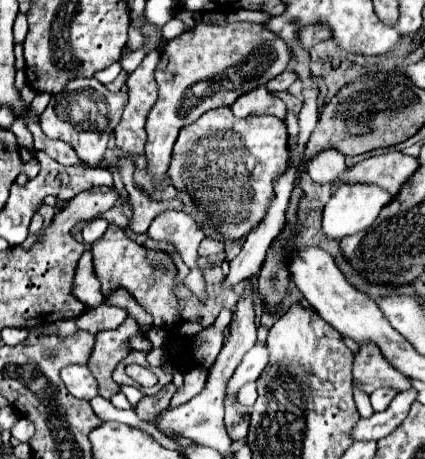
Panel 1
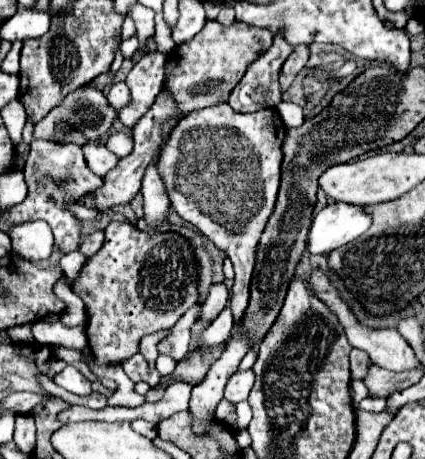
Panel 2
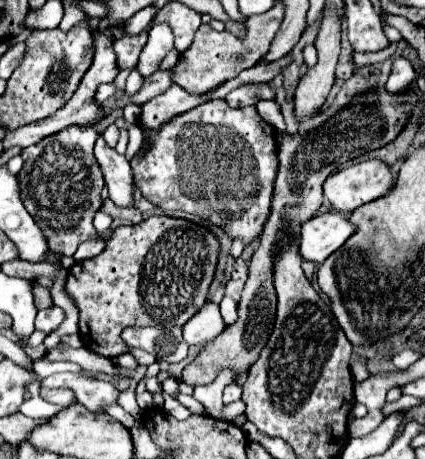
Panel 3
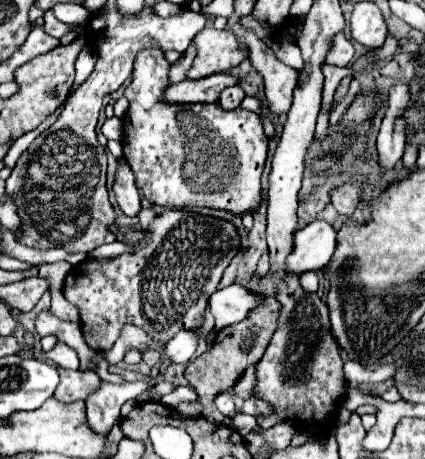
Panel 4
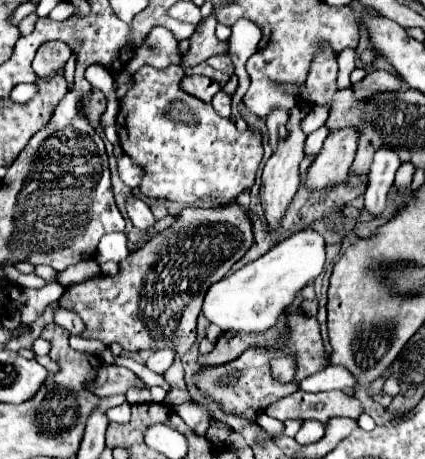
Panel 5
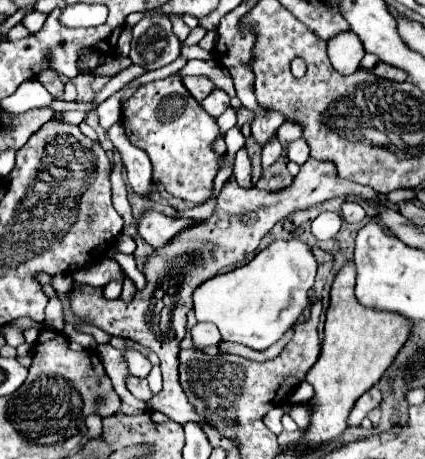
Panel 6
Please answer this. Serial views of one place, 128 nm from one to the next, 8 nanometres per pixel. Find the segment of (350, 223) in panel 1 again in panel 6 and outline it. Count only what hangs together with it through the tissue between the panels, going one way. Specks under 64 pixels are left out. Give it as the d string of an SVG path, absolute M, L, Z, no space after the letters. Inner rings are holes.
M298 238L276 240L248 264L218 274L206 280L202 288L196 288L196 320L216 324L226 342L240 342L254 350L266 350L296 324L302 310L310 304L308 290L314 284L316 268L316 258L306 242Z

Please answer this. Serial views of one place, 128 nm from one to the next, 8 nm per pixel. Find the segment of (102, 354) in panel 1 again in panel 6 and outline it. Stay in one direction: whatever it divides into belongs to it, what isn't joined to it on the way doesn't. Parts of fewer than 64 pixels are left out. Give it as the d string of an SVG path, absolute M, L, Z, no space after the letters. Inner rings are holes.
M308 158L306 164L302 164L298 176L294 178L292 186L284 188L284 192L260 192L256 188L250 188L250 190L242 190L234 176L228 178L228 182L224 184L220 196L216 198L216 210L210 218L206 220L200 220L196 222L194 226L182 230L180 234L176 234L168 244L164 244L162 248L154 250L152 254L148 254L144 258L144 276L146 276L146 286L142 290L138 290L130 302L124 302L124 300L106 300L104 294L102 294L102 288L92 288L92 286L82 286L82 288L74 288L70 292L70 310L74 312L74 316L78 316L80 320L84 320L86 324L92 324L112 336L120 336L120 338L128 338L132 342L138 342L142 346L148 346L150 350L154 350L160 358L160 368L162 368L162 376L164 376L164 388L160 394L152 396L150 402L146 402L150 406L150 410L158 410L166 416L170 416L172 420L176 420L178 424L184 424L188 420L196 420L200 424L208 424L206 418L198 416L194 406L188 402L188 398L184 396L184 390L180 386L180 378L178 378L178 352L180 352L180 342L184 340L184 336L188 334L188 328L186 328L186 316L188 312L192 310L192 294L194 290L206 282L208 278L214 278L222 268L226 266L232 266L232 264L238 264L246 258L246 254L254 252L260 244L260 240L264 238L264 234L282 218L290 216L292 212L296 210L302 210L302 208L310 208L314 204L320 204L320 202L326 202L330 198L336 198L336 196L352 196L352 198L364 198L370 202L370 206L376 208L376 212L380 216L384 216L386 208L380 208L376 206L374 198L376 198L376 192L368 186L360 186L356 182L348 182L344 178L338 176L336 172L336 166L332 160L316 160L316 158Z

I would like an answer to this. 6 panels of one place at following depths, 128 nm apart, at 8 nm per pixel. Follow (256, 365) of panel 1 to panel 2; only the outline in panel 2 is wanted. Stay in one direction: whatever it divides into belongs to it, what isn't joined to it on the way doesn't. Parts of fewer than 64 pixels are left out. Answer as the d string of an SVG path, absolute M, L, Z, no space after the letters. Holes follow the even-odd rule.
M252 368L250 370L240 370L240 372L236 372L228 380L226 390L224 390L224 398L230 404L238 404L240 400L246 400L248 398L252 386L254 386L254 372L252 372Z

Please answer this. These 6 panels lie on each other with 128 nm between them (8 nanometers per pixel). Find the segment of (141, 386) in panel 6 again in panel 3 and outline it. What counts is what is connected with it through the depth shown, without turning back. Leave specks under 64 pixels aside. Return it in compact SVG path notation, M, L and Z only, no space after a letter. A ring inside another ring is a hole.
M44 388L44 390L40 392L40 396L42 396L46 402L58 404L58 406L68 406L70 402L74 402L72 392L68 392L66 388L60 388L60 390L50 390L50 388Z

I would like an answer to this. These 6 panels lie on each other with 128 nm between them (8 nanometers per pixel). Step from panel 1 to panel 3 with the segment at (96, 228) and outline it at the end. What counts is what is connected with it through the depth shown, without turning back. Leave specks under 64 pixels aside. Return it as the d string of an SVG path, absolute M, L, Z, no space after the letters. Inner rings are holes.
M68 128L68 132L60 132L60 136L48 136L48 140L40 140L40 144L32 148L24 148L24 168L18 174L24 208L44 230L50 250L64 256L74 254L76 262L94 258L104 250L104 240L98 238L92 226L94 214L102 208L100 192L104 188L104 176L92 152L96 138L94 128Z

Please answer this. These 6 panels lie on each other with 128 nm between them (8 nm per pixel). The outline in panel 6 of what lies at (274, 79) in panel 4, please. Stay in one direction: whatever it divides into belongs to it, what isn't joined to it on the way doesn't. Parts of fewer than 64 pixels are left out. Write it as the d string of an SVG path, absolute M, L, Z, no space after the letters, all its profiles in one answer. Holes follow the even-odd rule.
M274 132L274 136L264 144L264 150L262 150L262 166L268 168L270 164L276 162L276 158L282 154L282 144Z

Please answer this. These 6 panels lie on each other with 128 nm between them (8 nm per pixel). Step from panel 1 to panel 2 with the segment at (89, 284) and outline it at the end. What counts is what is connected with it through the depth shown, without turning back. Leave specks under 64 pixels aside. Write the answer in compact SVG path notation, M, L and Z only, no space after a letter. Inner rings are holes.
M80 250L68 252L68 254L64 254L64 256L60 258L60 266L62 266L64 274L66 274L66 280L68 280L70 288L74 286L74 282L76 282L76 278L78 278L78 272L82 270L84 262L86 262L86 256L80 254Z

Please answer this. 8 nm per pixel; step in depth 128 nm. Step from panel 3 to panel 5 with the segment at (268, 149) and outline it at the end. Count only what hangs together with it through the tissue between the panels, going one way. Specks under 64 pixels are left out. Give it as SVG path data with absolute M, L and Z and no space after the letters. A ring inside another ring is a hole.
M142 66L132 74L132 84L120 100L116 119L120 146L144 170L138 186L144 196L186 204L230 204L254 186L264 154L262 134L254 128L240 132L236 122L218 116L212 104L182 92L182 76L182 66Z

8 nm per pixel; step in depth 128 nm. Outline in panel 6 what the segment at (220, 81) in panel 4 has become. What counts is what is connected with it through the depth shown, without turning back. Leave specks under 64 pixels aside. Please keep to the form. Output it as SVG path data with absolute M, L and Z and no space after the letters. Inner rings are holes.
M184 76L182 82L184 82L184 86L188 88L188 92L190 92L198 102L202 102L202 100L216 88L214 82L212 82L210 78L206 78L206 76Z

